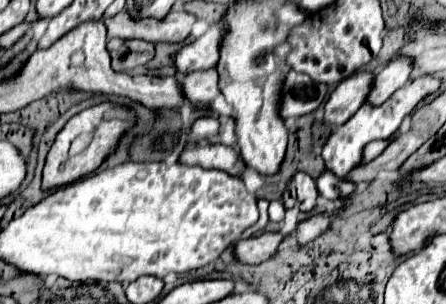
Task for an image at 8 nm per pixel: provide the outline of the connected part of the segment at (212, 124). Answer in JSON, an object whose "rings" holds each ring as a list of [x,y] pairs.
{"rings":[[[200,117],[192,125],[192,143],[200,143],[202,139],[210,139],[218,135],[218,121],[212,117]]]}

